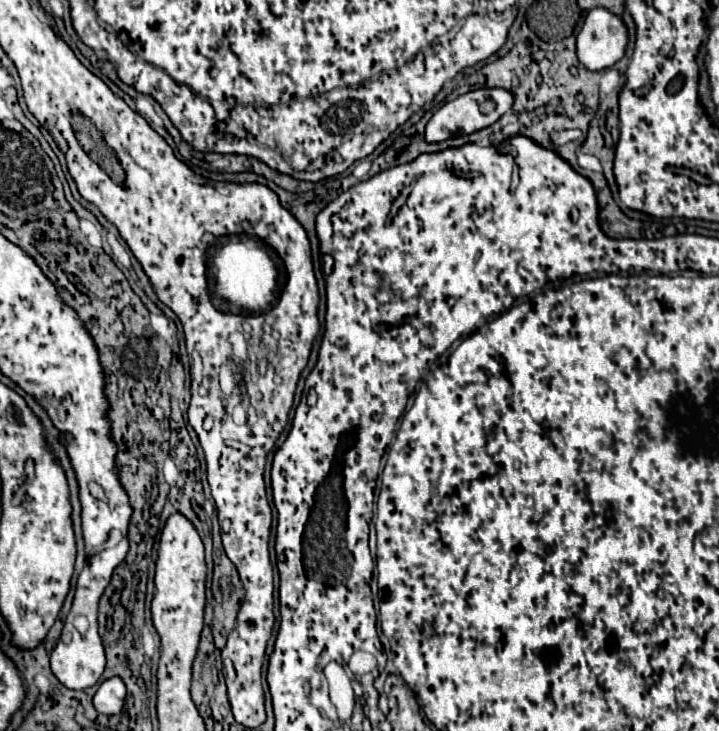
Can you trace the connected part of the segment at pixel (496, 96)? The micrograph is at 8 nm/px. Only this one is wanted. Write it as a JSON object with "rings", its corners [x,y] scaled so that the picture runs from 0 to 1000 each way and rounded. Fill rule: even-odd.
{"rings":[[[663,120],[663,123],[652,123],[650,129],[622,140],[619,145],[613,145],[597,164],[594,175],[591,175],[591,189],[594,194],[613,194],[613,192],[622,192],[627,189],[630,183],[655,183],[661,178],[669,178],[680,170],[686,170],[688,164],[694,164],[705,150],[711,150],[713,145],[713,129],[708,126],[708,137],[705,134],[697,134],[697,126],[708,126],[702,120],[688,120],[688,126],[683,120]],[[675,137],[686,137],[686,148],[680,153],[672,153],[669,145]]]}

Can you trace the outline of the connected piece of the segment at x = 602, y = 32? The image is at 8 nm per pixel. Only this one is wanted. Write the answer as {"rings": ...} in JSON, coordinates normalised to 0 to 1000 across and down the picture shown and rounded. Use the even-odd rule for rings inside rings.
{"rings":[[[825,11],[803,49],[805,85],[819,96],[841,96],[869,74],[875,44],[869,30],[844,11]]]}

